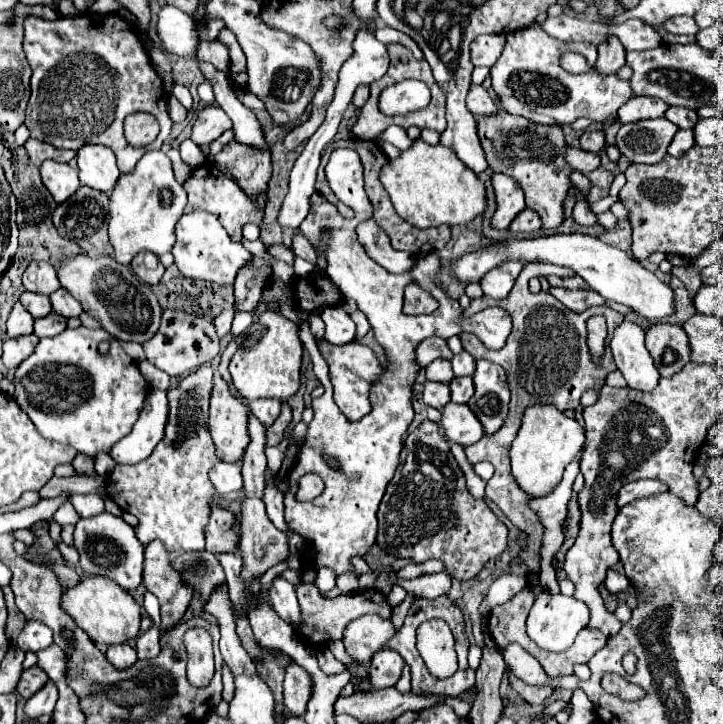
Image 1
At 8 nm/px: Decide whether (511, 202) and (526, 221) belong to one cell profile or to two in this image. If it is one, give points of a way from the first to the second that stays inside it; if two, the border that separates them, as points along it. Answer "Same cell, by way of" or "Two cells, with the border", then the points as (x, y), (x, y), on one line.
Two cells, with the border (509, 229), (510, 225), (512, 224), (512, 221), (522, 211), (524, 211), (524, 209), (527, 208)

